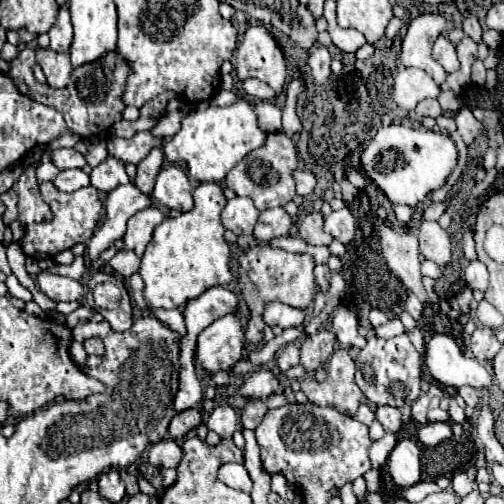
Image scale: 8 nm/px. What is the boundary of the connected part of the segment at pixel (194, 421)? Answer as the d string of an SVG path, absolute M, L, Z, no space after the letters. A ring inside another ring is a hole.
M198 409L180 411L172 417L170 427L168 427L168 435L170 435L170 439L182 439L188 431L196 429L200 423L202 423L202 417L200 417Z

